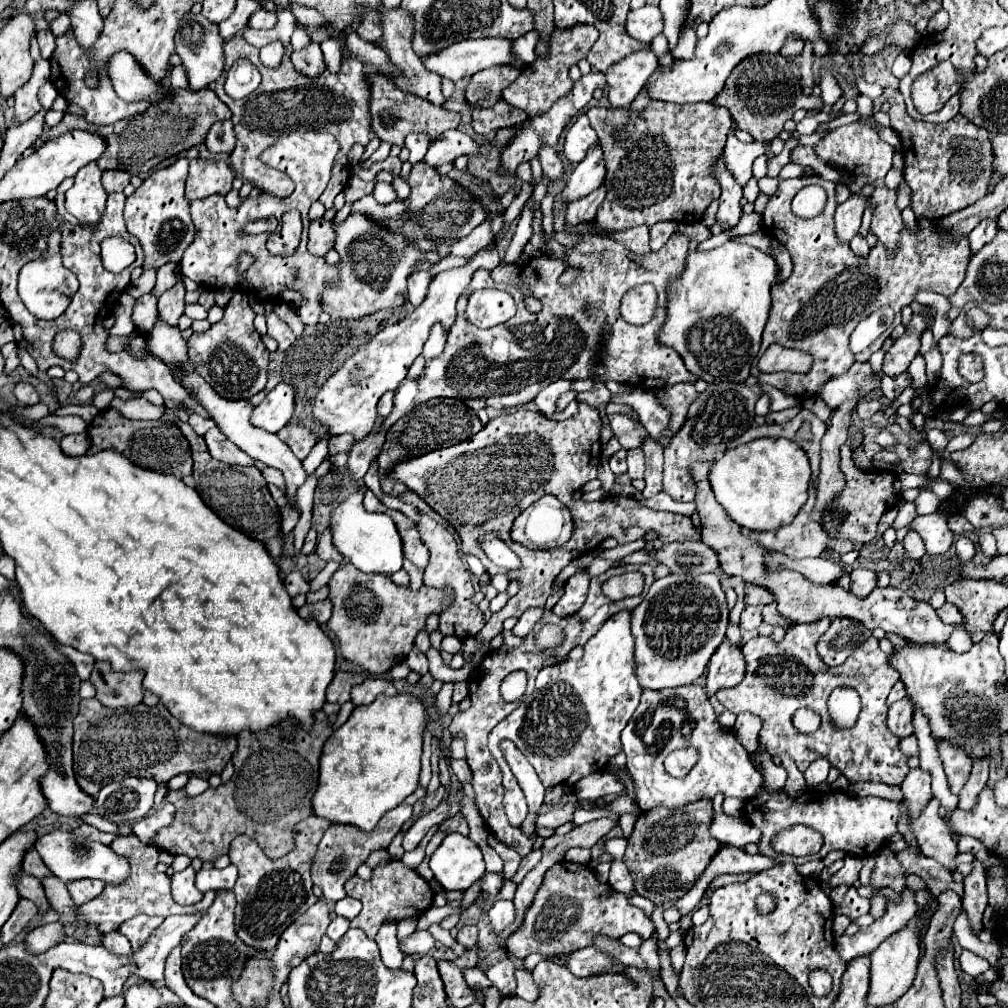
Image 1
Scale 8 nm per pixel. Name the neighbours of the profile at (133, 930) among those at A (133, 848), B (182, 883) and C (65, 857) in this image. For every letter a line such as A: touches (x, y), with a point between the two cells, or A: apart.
A: touches (137, 915)
B: apart
C: apart

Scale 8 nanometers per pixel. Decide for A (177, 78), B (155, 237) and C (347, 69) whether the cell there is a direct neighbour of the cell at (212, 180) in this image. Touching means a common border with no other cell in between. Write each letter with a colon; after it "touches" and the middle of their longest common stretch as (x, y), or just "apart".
A: apart
B: touches (185, 181)
C: touches (232, 168)

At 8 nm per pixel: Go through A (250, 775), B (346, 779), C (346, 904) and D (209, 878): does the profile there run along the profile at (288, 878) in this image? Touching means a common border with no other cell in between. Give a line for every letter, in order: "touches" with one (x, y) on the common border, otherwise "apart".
A: touches (260, 848)
B: touches (322, 818)
C: apart
D: touches (237, 874)

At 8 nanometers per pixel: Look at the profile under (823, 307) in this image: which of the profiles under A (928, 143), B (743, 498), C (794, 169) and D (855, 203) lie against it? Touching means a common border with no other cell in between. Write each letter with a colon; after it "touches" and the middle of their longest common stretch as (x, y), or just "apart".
A: touches (928, 219)
B: apart
C: touches (796, 177)
D: touches (834, 228)

